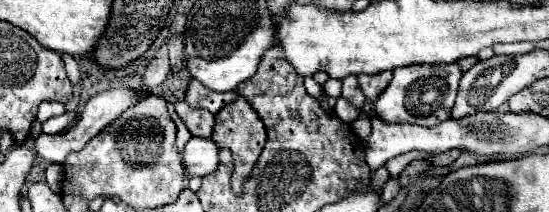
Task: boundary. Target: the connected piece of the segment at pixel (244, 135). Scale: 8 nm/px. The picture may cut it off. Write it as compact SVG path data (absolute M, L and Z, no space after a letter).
M238 98L236 102L224 106L218 114L216 114L216 124L214 124L214 132L212 132L212 142L218 148L228 148L232 152L234 158L234 174L230 180L232 192L236 196L242 194L242 186L244 180L248 178L248 174L252 172L252 168L256 166L256 160L260 156L260 152L264 150L266 144L266 128L260 120L260 116L250 108L250 104L244 98Z

